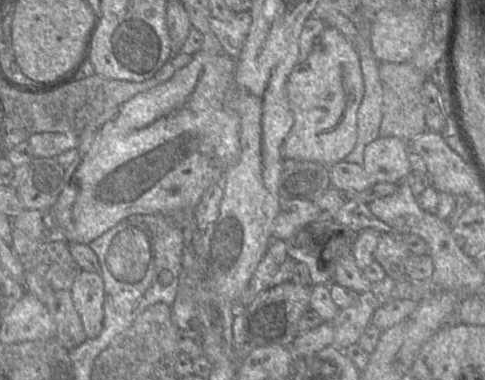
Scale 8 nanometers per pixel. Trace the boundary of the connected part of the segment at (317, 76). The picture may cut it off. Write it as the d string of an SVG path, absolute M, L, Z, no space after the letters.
M326 28L313 43L312 55L297 63L286 85L293 124L284 140L283 154L285 158L332 165L353 148L364 83L360 58L341 33Z

